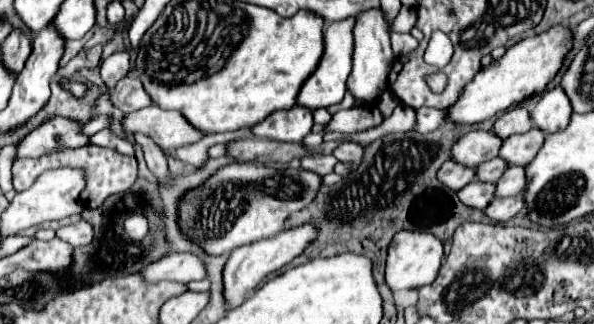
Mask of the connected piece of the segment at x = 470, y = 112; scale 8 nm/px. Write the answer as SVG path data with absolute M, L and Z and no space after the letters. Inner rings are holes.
M555 27L547 33L515 43L501 59L493 59L489 67L481 69L475 79L465 85L465 89L459 93L459 99L447 109L447 119L459 125L475 125L511 109L513 105L519 105L531 95L541 93L559 71L563 57L569 53L571 39L573 35L569 29Z

